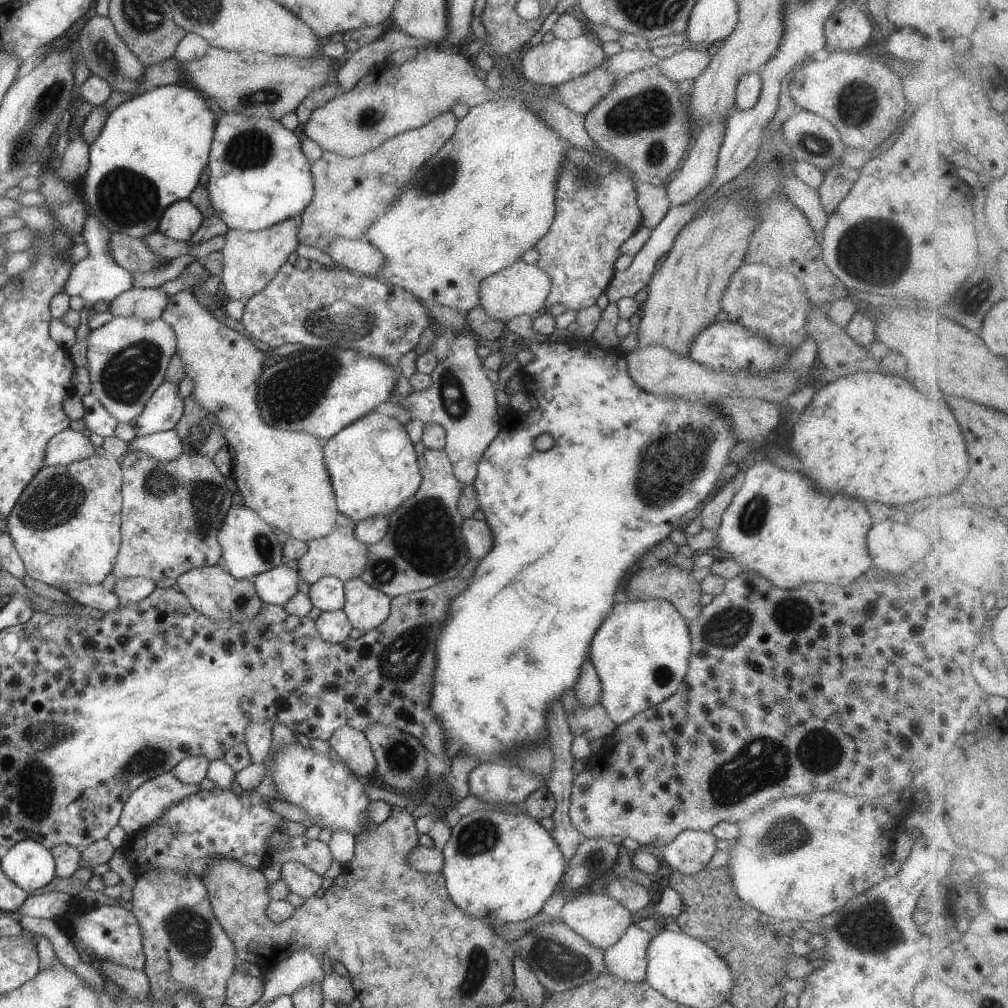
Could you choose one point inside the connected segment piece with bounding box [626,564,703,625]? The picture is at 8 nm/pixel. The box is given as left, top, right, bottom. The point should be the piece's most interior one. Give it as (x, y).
(664, 581)

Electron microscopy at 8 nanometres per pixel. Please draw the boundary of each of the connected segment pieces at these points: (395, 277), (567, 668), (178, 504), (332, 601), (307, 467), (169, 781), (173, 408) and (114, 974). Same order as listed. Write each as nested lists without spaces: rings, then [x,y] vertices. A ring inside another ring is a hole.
[[[498,98],[498,100],[490,100],[490,102],[482,102],[476,106],[470,107],[468,114],[464,118],[457,121],[456,132],[454,136],[430,158],[422,164],[422,168],[396,194],[396,198],[390,202],[386,214],[378,216],[362,234],[362,239],[370,242],[376,250],[380,250],[384,254],[386,264],[380,268],[378,276],[383,281],[402,287],[409,290],[417,296],[419,300],[424,301],[427,305],[438,304],[466,312],[466,320],[468,320],[468,329],[473,332],[477,338],[486,338],[486,340],[497,340],[502,333],[506,330],[505,323],[501,320],[490,318],[486,311],[480,306],[480,292],[481,282],[491,274],[502,270],[514,264],[514,262],[521,260],[522,255],[526,250],[534,248],[543,236],[548,234],[552,222],[554,222],[555,206],[556,206],[556,180],[558,180],[558,168],[564,160],[566,154],[566,142],[562,142],[560,136],[546,126],[532,110],[528,110],[522,104],[522,98]]]
[[[573,339],[567,344],[558,344],[558,342],[551,342],[549,340],[528,344],[527,349],[534,354],[534,360],[526,364],[526,366],[521,367],[520,377],[524,384],[524,390],[538,400],[538,406],[536,406],[534,410],[531,409],[526,414],[513,412],[503,417],[498,436],[496,436],[496,438],[492,440],[492,444],[486,448],[482,460],[478,463],[478,476],[476,476],[473,482],[474,490],[476,490],[476,494],[478,494],[478,502],[480,502],[482,512],[485,514],[485,520],[488,522],[488,526],[490,526],[490,532],[492,532],[492,538],[494,538],[494,548],[480,559],[476,570],[472,572],[472,578],[469,579],[470,584],[468,584],[468,588],[462,590],[462,592],[450,602],[448,618],[446,618],[446,622],[442,624],[442,628],[440,628],[438,636],[436,636],[436,672],[434,672],[434,686],[432,686],[432,700],[430,700],[430,710],[434,712],[436,720],[438,720],[438,722],[442,724],[442,728],[444,728],[444,738],[446,738],[446,740],[444,740],[444,746],[449,749],[449,753],[452,754],[452,756],[457,752],[464,752],[464,754],[468,754],[468,756],[472,756],[472,758],[478,758],[480,763],[495,761],[506,763],[506,761],[503,760],[504,756],[508,756],[516,746],[532,746],[532,744],[542,742],[544,738],[549,738],[548,728],[546,728],[546,712],[548,712],[548,706],[550,706],[552,702],[558,702],[558,700],[564,696],[564,692],[573,688],[575,682],[578,682],[578,676],[580,676],[580,672],[582,672],[582,664],[589,658],[589,642],[592,642],[596,631],[600,628],[605,617],[613,609],[612,606],[614,606],[614,603],[620,600],[619,588],[623,586],[622,582],[624,582],[624,578],[628,576],[628,574],[626,574],[628,568],[632,568],[634,562],[636,562],[642,554],[652,549],[652,546],[655,546],[665,538],[669,538],[674,528],[685,526],[695,512],[704,505],[704,498],[706,498],[710,492],[716,490],[714,486],[716,486],[716,482],[720,480],[720,476],[722,476],[722,472],[724,472],[724,466],[737,460],[733,457],[731,452],[732,448],[734,448],[737,443],[736,436],[734,436],[734,432],[732,432],[732,428],[730,428],[728,418],[720,412],[720,408],[714,406],[713,402],[704,399],[684,400],[684,397],[664,398],[654,396],[654,394],[648,394],[646,390],[642,390],[642,388],[636,385],[636,381],[630,376],[627,369],[627,358],[624,353],[619,350],[604,350],[596,344],[594,344],[594,350],[590,350],[590,348],[588,348],[588,343],[589,341],[587,340]],[[541,434],[550,434],[550,436],[554,438],[554,446],[552,446],[548,452],[536,452],[536,448],[534,447],[536,436]]]
[[[188,449],[176,460],[154,460],[140,450],[129,450],[121,468],[121,545],[113,568],[117,579],[177,580],[187,570],[221,564],[218,530],[233,494],[212,458]]]
[[[325,576],[309,587],[309,597],[313,606],[322,611],[340,610],[346,602],[344,583],[339,578]]]
[[[179,291],[174,296],[169,296],[161,318],[174,329],[176,334],[176,353],[184,364],[186,376],[194,382],[192,398],[202,408],[206,408],[216,416],[216,420],[220,422],[218,426],[222,428],[222,436],[226,438],[227,445],[236,452],[231,476],[238,486],[238,492],[242,495],[244,504],[256,510],[266,524],[282,530],[292,538],[307,542],[332,534],[337,526],[339,511],[333,484],[322,454],[322,448],[328,440],[310,436],[305,432],[272,428],[260,416],[258,398],[256,398],[258,377],[262,374],[264,360],[270,356],[254,346],[248,337],[220,323],[191,292]]]
[[[171,771],[143,782],[124,803],[118,824],[128,835],[146,830],[170,804],[200,791],[200,784],[184,784]]]
[[[166,380],[154,391],[154,394],[150,396],[150,400],[146,402],[142,414],[136,417],[136,437],[148,436],[148,434],[154,434],[175,428],[184,412],[184,399],[181,400],[179,397],[179,387],[180,384]]]
[[[100,958],[95,959],[100,964],[100,972],[111,978],[122,991],[125,990],[130,996],[134,996],[138,1000],[144,1000],[151,995],[149,978],[144,970],[132,970],[104,962]]]

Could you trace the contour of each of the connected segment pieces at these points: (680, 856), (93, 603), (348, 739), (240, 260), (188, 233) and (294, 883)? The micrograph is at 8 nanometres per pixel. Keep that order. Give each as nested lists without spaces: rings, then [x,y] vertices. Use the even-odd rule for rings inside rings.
[[[685,830],[662,847],[662,858],[674,871],[696,874],[707,868],[720,845],[721,841],[711,832]]]
[[[80,584],[78,588],[74,586],[63,592],[80,605],[90,606],[94,610],[102,610],[106,613],[120,608],[122,604],[118,596],[112,591],[104,589],[102,584]]]
[[[341,726],[332,734],[328,742],[356,776],[360,778],[370,776],[375,771],[377,762],[365,732],[349,726]]]
[[[302,213],[258,232],[229,228],[224,236],[226,244],[221,250],[224,256],[224,268],[220,275],[222,278],[219,292],[221,298],[225,301],[229,299],[247,300],[260,290],[264,290],[266,284],[276,276],[276,272],[288,262],[290,254],[296,252],[296,248],[301,244],[298,240],[300,226],[302,226]]]
[[[179,200],[166,208],[158,224],[157,231],[176,242],[188,242],[204,222],[202,213],[190,202]]]
[[[296,860],[284,862],[281,865],[280,874],[281,879],[288,884],[290,892],[304,899],[314,896],[324,882],[323,877]]]

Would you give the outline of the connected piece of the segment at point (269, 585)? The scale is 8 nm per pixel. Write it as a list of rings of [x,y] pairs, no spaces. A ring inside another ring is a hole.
[[[282,563],[258,574],[253,583],[263,603],[283,607],[298,592],[298,575]]]

